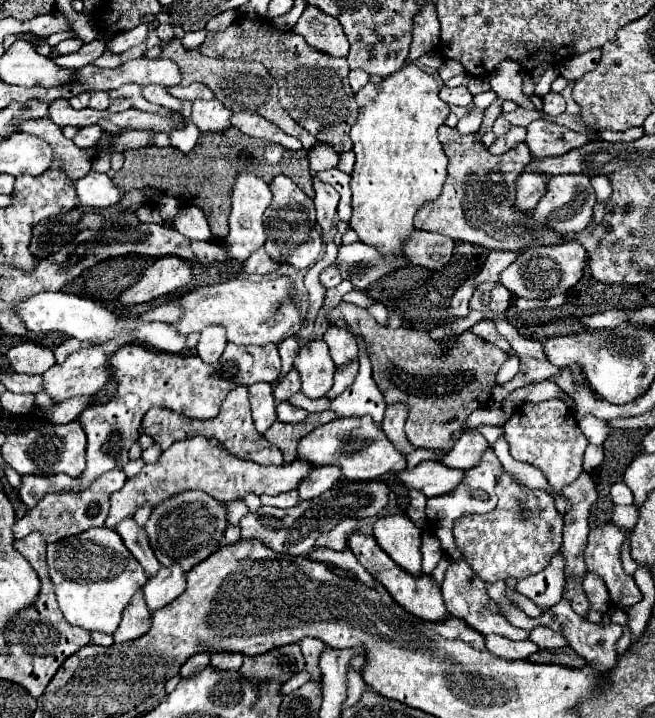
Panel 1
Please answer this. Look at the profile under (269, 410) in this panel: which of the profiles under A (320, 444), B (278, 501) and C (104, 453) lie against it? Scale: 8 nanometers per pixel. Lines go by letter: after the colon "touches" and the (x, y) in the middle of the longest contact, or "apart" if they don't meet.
A: apart
B: apart
C: touches (261, 381)

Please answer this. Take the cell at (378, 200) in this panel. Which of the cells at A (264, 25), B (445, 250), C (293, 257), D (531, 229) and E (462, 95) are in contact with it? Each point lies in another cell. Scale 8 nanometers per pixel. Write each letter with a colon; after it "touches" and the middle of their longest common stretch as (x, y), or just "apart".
A: touches (354, 121)
B: touches (406, 240)
C: apart
D: touches (445, 178)
E: touches (441, 98)

